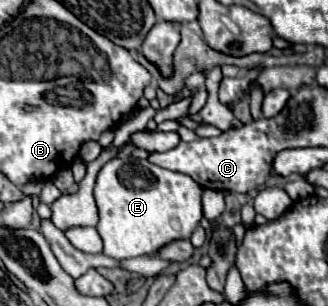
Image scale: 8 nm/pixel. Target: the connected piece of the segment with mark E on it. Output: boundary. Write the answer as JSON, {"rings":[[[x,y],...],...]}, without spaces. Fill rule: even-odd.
{"rings":[[[110,159],[96,177],[94,197],[100,211],[100,221],[96,229],[104,243],[102,253],[118,261],[140,255],[154,255],[160,247],[174,239],[188,239],[202,219],[202,187],[192,177],[162,169],[146,159]]]}

